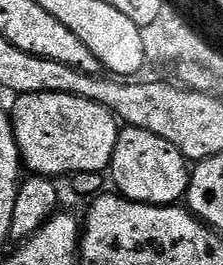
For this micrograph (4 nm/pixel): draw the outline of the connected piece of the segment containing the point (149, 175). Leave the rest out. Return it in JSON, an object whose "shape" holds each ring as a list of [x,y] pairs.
{"shape":[[[125,126],[114,145],[114,157],[110,168],[112,183],[117,192],[134,203],[149,203],[155,207],[167,207],[181,202],[188,194],[190,163],[184,154],[170,141],[146,133],[146,129]]]}

